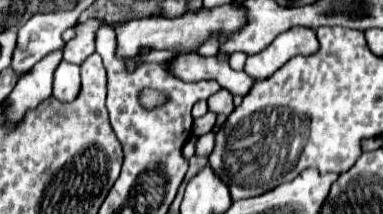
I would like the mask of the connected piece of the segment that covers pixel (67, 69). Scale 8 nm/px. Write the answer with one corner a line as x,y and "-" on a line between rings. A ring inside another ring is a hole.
62,61
54,73
54,97
62,103
70,103
80,91
80,67

